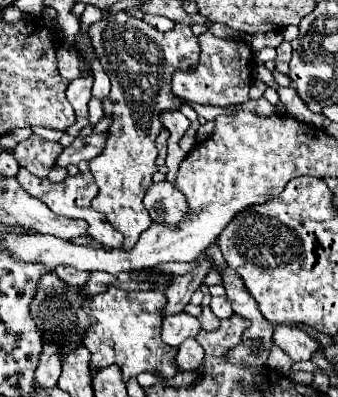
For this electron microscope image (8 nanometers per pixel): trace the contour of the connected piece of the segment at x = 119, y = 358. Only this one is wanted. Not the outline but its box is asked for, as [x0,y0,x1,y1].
[84,286,176,380]

